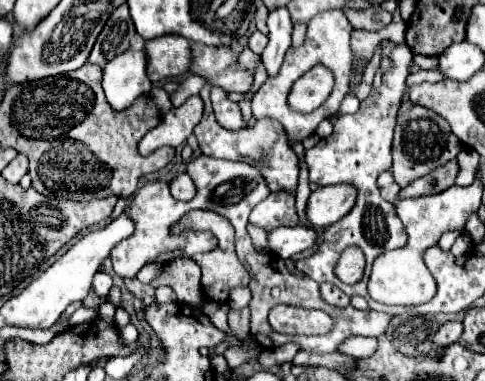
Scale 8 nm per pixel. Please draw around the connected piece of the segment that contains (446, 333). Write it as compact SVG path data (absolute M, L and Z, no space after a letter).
M447 322L437 330L433 342L437 346L449 346L449 344L455 344L461 334L463 334L463 326L459 322Z

